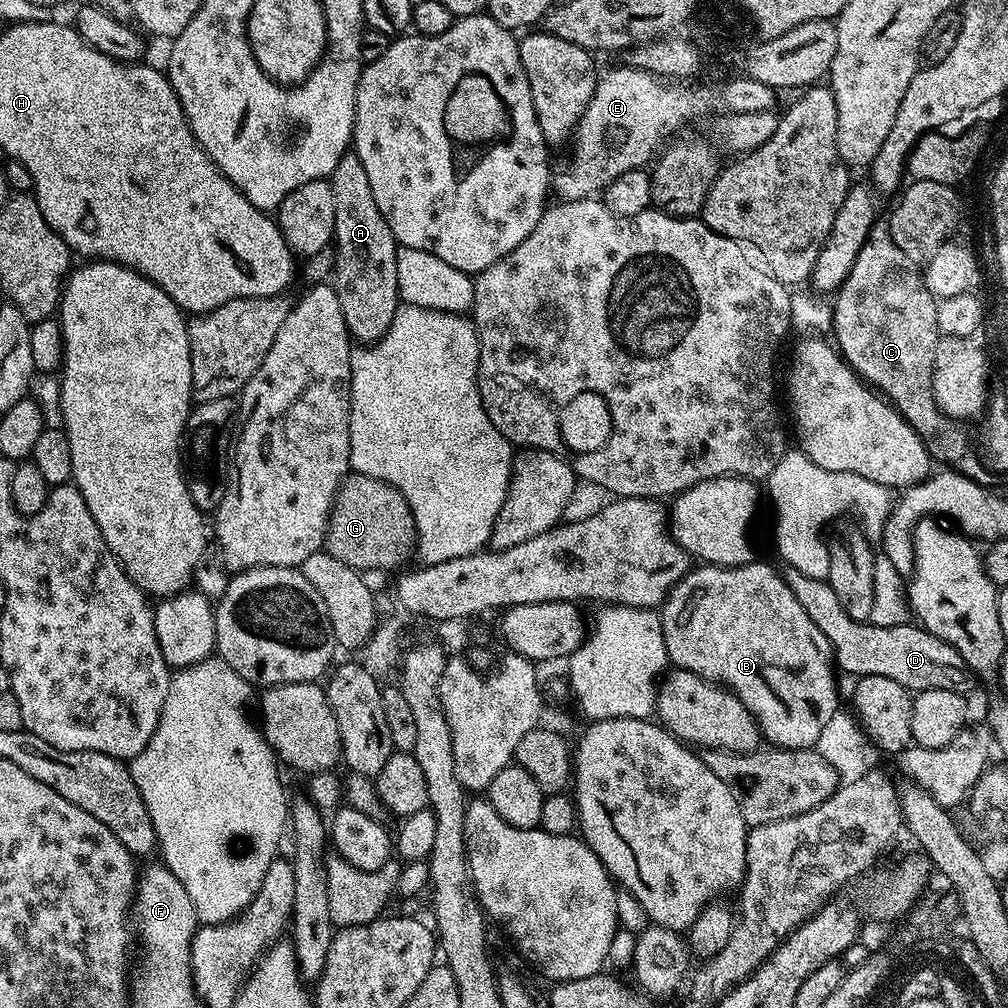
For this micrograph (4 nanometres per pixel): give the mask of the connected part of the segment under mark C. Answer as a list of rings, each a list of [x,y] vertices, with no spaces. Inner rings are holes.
[[[884,218],[877,219],[862,250],[858,250],[858,258],[854,258],[854,266],[850,266],[850,274],[846,274],[844,279],[844,288],[852,291],[852,296],[847,296],[847,291],[844,290],[835,293],[832,304],[835,347],[843,360],[852,367],[852,371],[883,396],[907,424],[912,425],[913,430],[922,438],[928,455],[937,465],[961,472],[966,478],[978,482],[984,488],[995,489],[997,473],[984,467],[981,453],[972,449],[967,434],[960,429],[963,427],[945,416],[936,404],[932,389],[932,368],[936,365],[936,345],[942,339],[938,313],[935,310],[937,297],[933,289],[920,287],[920,281],[916,279],[916,273],[920,270],[918,264],[893,242],[892,235],[889,221]]]

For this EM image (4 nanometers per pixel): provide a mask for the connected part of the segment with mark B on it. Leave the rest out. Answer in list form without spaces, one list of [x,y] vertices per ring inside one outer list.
[[[753,562],[740,564],[737,568],[696,567],[693,567],[678,581],[662,605],[664,641],[666,642],[669,661],[675,667],[685,668],[686,671],[698,674],[702,679],[711,680],[712,683],[721,685],[727,691],[734,693],[746,706],[746,710],[750,710],[750,714],[756,717],[756,725],[760,728],[760,735],[767,743],[769,740],[769,745],[790,749],[811,749],[813,746],[819,745],[820,735],[826,727],[826,722],[830,721],[830,718],[841,707],[840,700],[836,697],[837,673],[834,671],[832,647],[826,638],[826,634],[822,634],[822,630],[818,630],[818,626],[814,626],[814,621],[810,619],[810,614],[806,614],[806,610],[802,610],[802,606],[798,603],[798,598],[794,598],[794,590],[790,590],[790,586],[784,581],[783,575],[779,571],[775,572],[770,565]]]

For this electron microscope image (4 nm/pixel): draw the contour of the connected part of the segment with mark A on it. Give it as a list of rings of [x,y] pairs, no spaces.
[[[349,150],[334,166],[330,177],[334,190],[334,251],[336,267],[334,269],[334,287],[338,294],[338,306],[342,306],[342,314],[346,318],[348,335],[357,343],[375,343],[390,330],[390,322],[394,322],[396,309],[401,307],[398,290],[398,247],[390,226],[386,226],[386,218],[382,218],[382,210],[378,210],[378,202],[374,202],[374,193],[370,190],[370,182],[366,179],[366,169],[358,162],[355,151]]]

